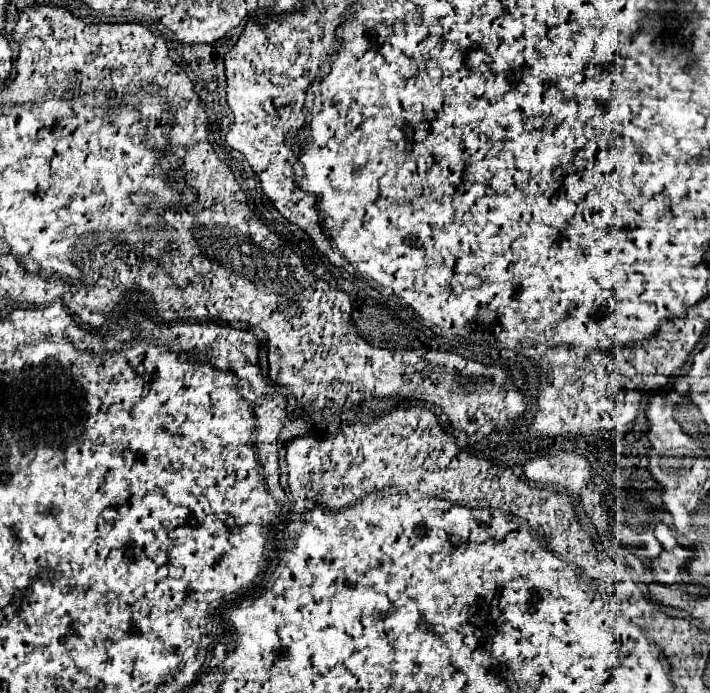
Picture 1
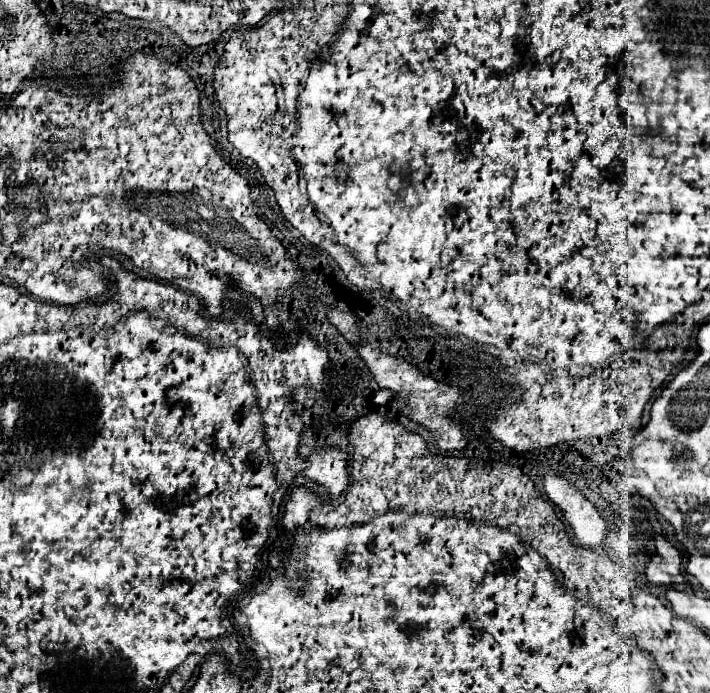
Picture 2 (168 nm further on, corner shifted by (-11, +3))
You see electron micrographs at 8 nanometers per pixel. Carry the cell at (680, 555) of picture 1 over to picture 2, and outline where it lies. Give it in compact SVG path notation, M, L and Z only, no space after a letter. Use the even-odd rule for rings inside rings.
M656 535L656 555L652 555L646 567L648 581L660 585L678 585L676 579L682 579L684 583L686 573L682 569L682 559L684 553L666 535Z

